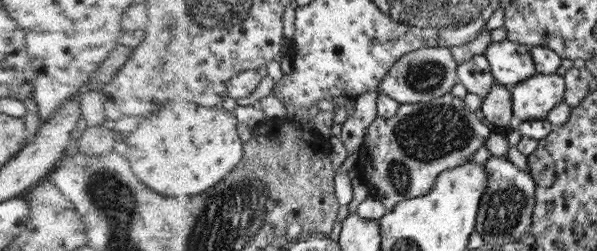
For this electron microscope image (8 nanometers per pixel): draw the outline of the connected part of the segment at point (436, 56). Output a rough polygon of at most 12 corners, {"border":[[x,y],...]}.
{"border":[[448,48],[401,58],[379,92],[402,104],[440,98],[458,82]]}

